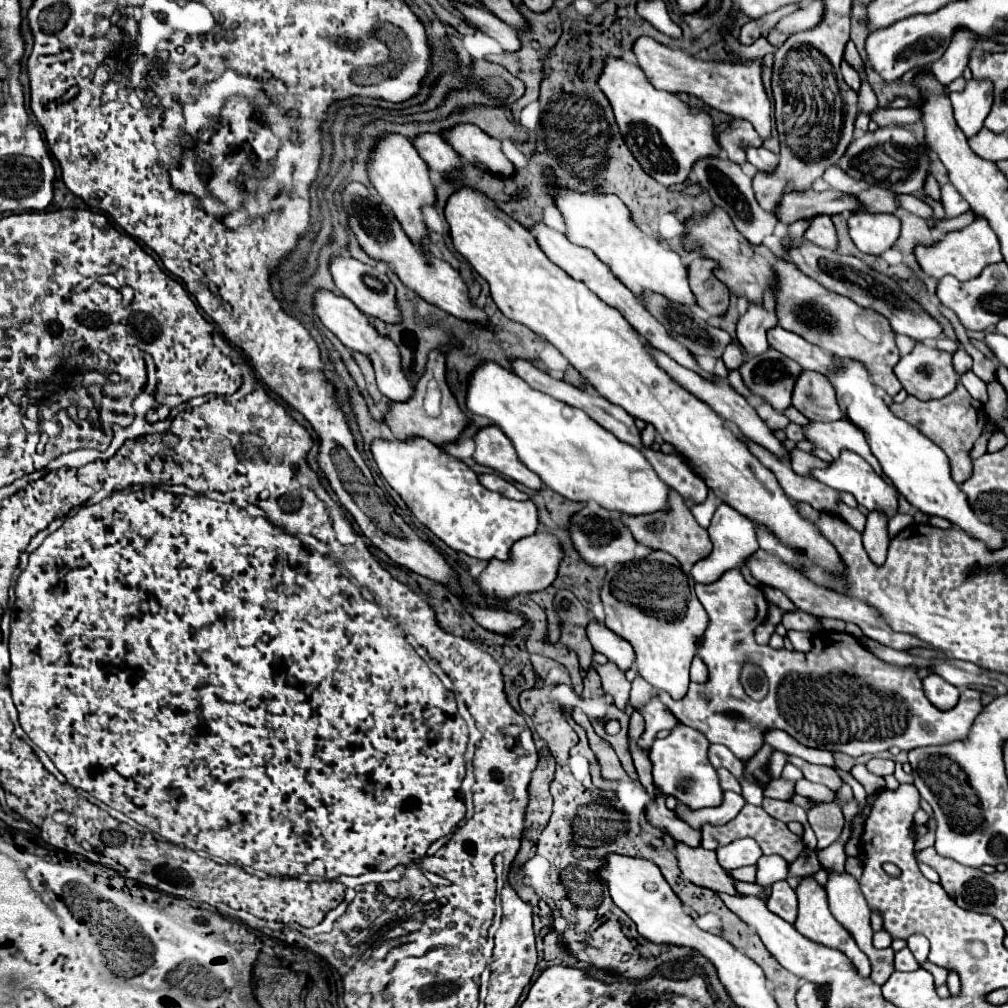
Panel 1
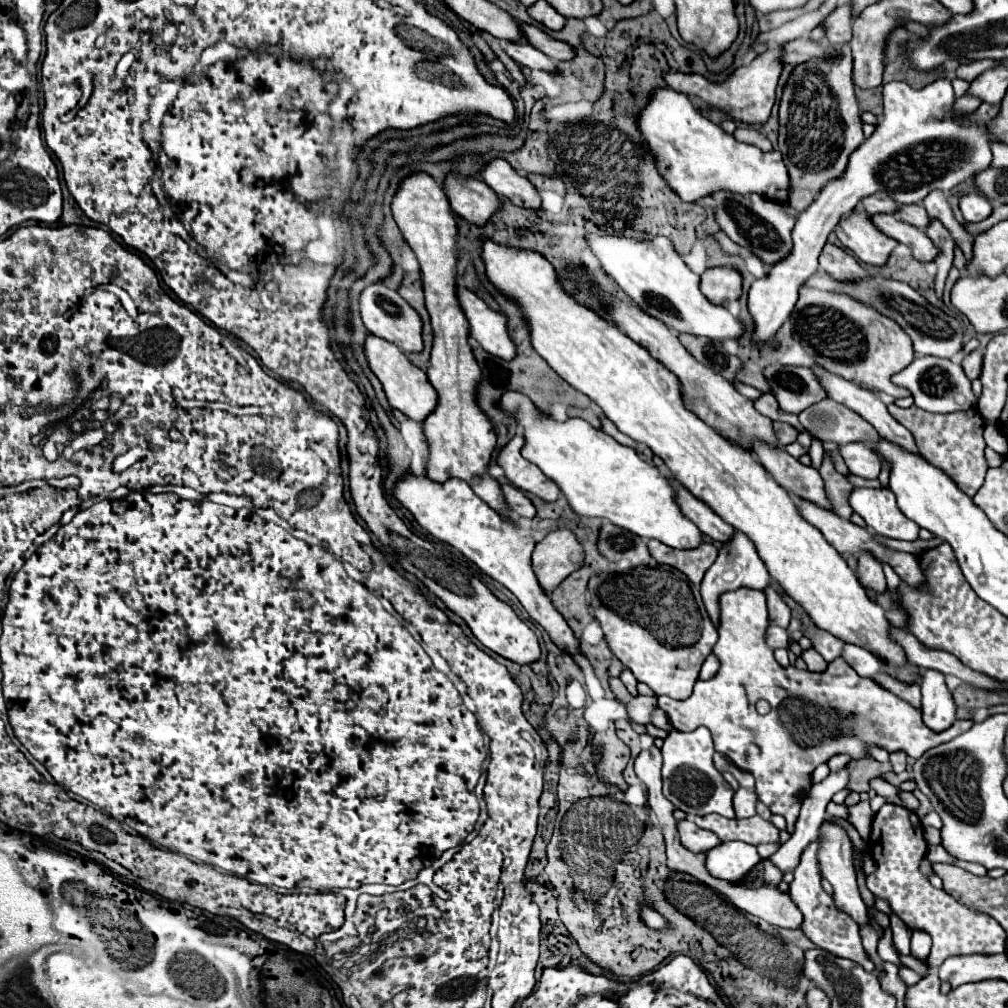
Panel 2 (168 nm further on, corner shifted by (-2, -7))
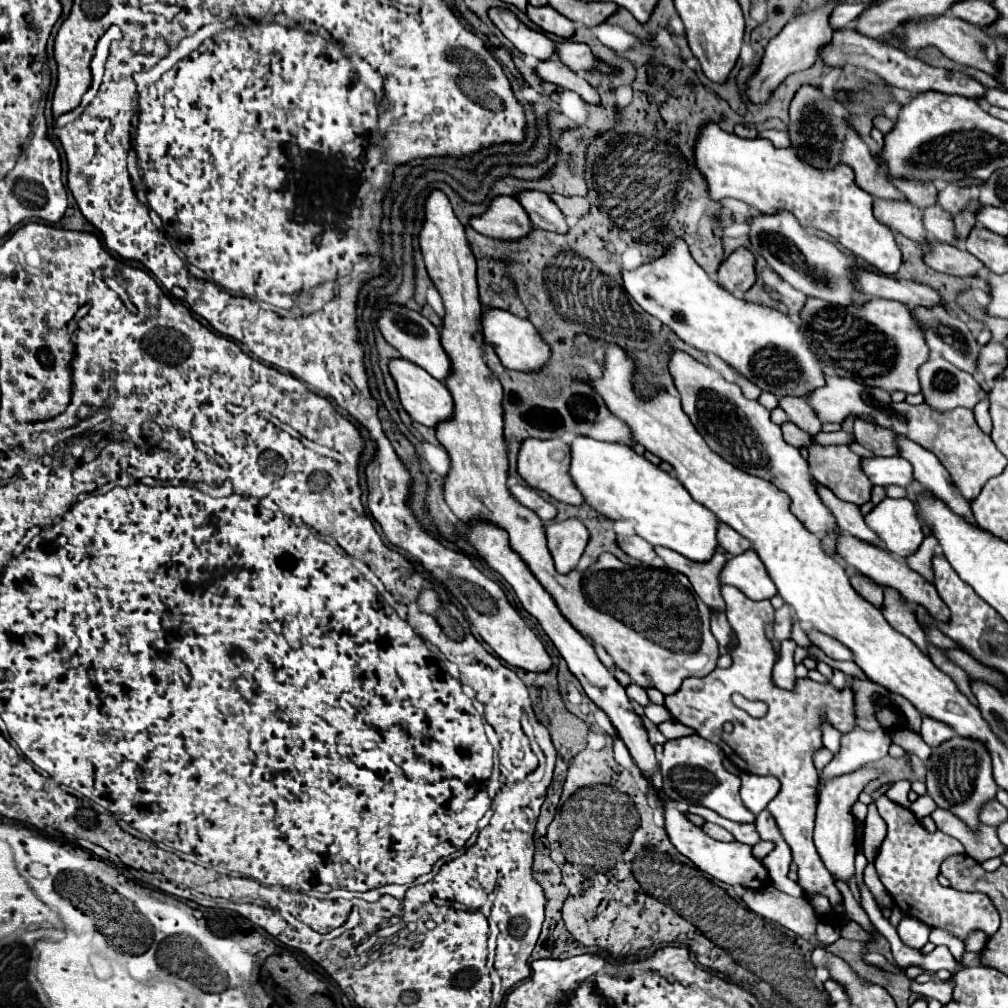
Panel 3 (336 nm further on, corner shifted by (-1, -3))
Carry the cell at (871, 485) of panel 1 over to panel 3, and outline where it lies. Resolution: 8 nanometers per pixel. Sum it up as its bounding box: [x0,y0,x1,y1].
[865,498,925,558]

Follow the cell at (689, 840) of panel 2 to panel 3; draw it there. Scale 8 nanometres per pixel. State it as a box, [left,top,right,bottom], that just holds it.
[703,824,735,842]

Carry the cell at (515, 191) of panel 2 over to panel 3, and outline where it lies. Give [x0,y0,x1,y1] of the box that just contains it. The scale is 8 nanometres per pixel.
[519,192,569,234]

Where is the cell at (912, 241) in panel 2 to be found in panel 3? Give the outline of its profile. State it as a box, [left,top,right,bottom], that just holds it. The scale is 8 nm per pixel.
[925,242,985,278]

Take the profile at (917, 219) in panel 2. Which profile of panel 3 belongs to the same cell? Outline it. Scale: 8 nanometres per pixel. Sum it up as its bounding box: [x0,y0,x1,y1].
[925,206,955,244]

